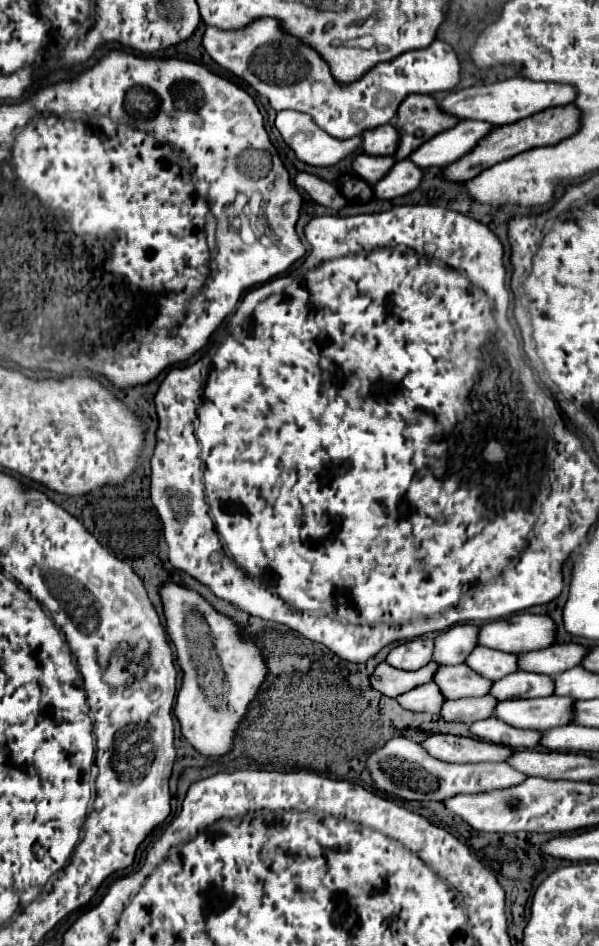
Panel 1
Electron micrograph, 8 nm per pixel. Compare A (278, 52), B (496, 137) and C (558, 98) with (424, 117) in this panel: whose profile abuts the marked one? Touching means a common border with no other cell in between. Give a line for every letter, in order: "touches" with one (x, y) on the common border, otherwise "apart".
A: touches (412, 94)
B: apart
C: touches (446, 111)

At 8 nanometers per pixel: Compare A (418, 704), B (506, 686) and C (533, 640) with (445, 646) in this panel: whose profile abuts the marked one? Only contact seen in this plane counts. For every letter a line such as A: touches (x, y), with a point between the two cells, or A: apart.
A: apart
B: apart
C: touches (478, 634)

